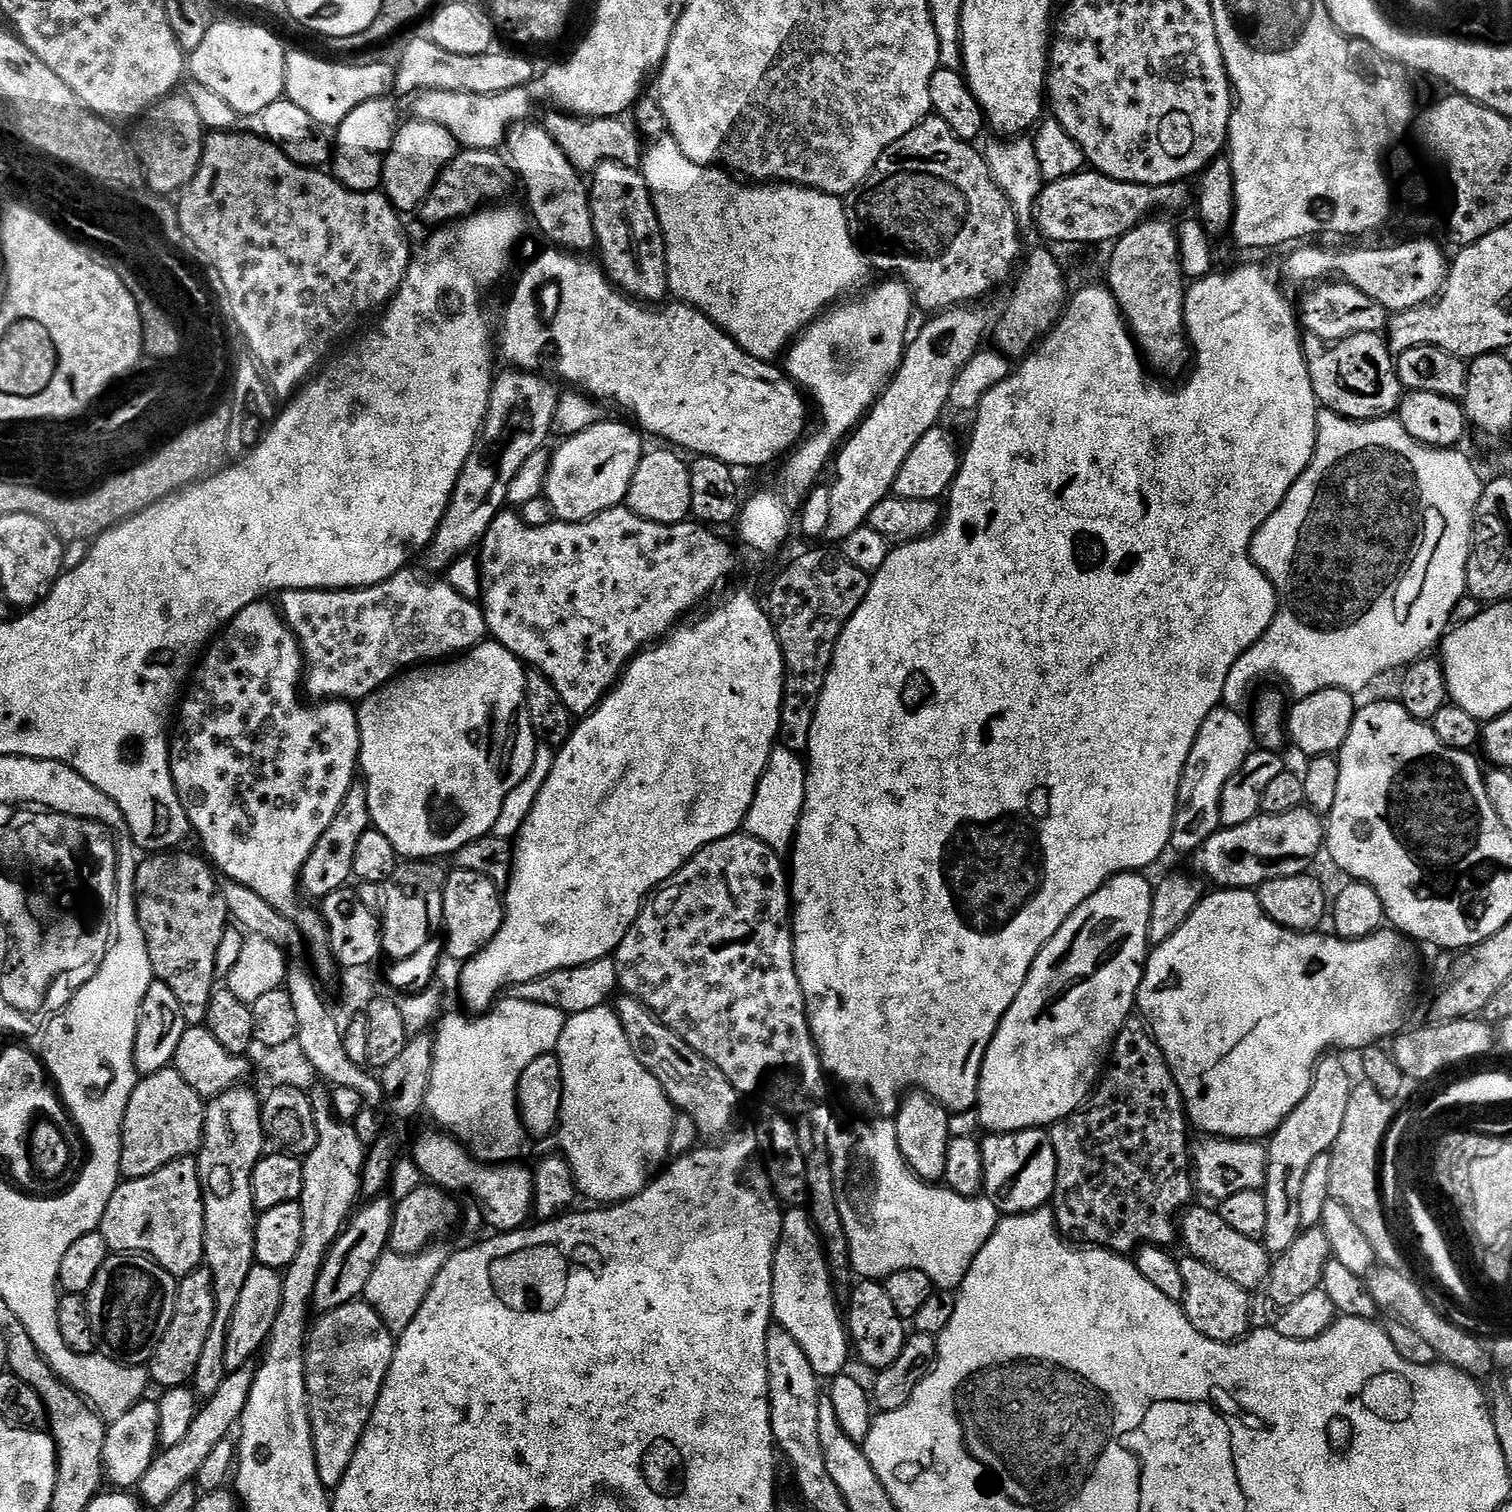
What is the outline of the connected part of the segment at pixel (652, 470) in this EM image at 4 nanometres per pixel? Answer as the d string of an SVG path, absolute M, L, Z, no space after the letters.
M656 446L653 450L645 451L644 457L638 462L638 470L634 470L634 478L630 482L630 490L626 507L655 524L683 524L689 519L692 507L690 506L690 464L679 451L668 446Z

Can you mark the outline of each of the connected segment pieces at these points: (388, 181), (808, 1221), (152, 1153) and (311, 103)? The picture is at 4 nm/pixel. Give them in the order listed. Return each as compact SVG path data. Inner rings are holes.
M415 118L409 124L401 123L396 129L396 137L390 150L384 155L382 170L382 191L397 212L415 213L426 198L442 170L456 157L456 139L440 124Z
M807 1207L802 1208L788 1208L784 1212L784 1221L782 1222L782 1234L780 1241L776 1247L774 1254L774 1270L772 1271L772 1319L782 1329L786 1330L786 1334L791 1334L794 1337L794 1342L798 1342L798 1346L802 1346L802 1351L805 1352L810 1366L814 1366L817 1376L821 1378L831 1378L841 1375L845 1371L844 1368L848 1364L848 1352L850 1356L850 1337L846 1327L845 1317L842 1315L842 1308L840 1312L840 1304L836 1301L837 1285L834 1283L831 1267L828 1263L828 1253L824 1250L824 1242L820 1239L820 1231L816 1229L816 1223L812 1220L812 1213Z
M169 1066L154 1074L137 1079L136 1088L130 1094L130 1102L126 1106L126 1118L122 1126L122 1150L120 1151L120 1175L124 1180L137 1180L154 1174L154 1170L162 1170L183 1156L195 1157L204 1143L204 1118L206 1100L178 1074L175 1067Z
M285 51L284 96L294 106L306 110L325 130L335 130L362 102L389 95L396 83L396 68L388 64L331 64L308 52Z

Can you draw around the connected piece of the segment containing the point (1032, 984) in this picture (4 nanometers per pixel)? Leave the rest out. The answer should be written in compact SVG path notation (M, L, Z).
M1123 872L1107 880L1062 922L1062 930L1038 954L982 1062L976 1103L985 1133L1047 1129L1077 1111L1097 1087L1116 1035L1136 1008L1136 995L1150 955L1148 931L1154 884L1146 877L1139 872Z

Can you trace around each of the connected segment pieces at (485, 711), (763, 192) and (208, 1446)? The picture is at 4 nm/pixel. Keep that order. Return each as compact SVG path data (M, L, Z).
M485 642L476 648L471 648L459 658L449 659L447 662L436 662L431 666L417 666L407 672L400 673L390 684L384 685L374 694L359 701L356 708L356 717L360 727L360 762L359 771L362 773L363 783L368 785L368 801L370 814L375 831L386 834L394 846L397 857L407 858L409 861L440 858L436 856L451 857L462 846L474 842L478 838L489 835L498 822L498 814L502 814L502 802L506 802L506 794L530 774L532 763L536 757L538 741L528 711L524 705L524 678L525 665L510 650L495 642Z
M683 158L675 159L668 160L665 164L645 163L642 168L645 184L649 188L653 206L656 208L661 234L664 235L668 291L679 303L688 304L691 308L706 314L706 318L714 321L746 354L759 360L775 361L777 359L775 356L780 351L781 355L805 328L819 319L825 309L835 305L841 298L847 297L844 296L847 292L854 291L867 278L870 265L852 240L844 209L845 201L841 197L831 196L816 188L801 188L799 184L787 182L741 182L731 171L719 166L695 164Z
M251 1367L239 1368L237 1372L229 1372L228 1377L218 1388L218 1394L209 1397L205 1404L208 1404L197 1411L194 1422L190 1422L190 1430L186 1433L186 1438L178 1442L178 1446L164 1448L157 1455L156 1460L142 1474L142 1482L138 1485L138 1496L145 1505L148 1504L152 1510L159 1510L178 1491L181 1486L193 1483L198 1470L202 1470L202 1465L206 1462L206 1457L222 1442L222 1438L232 1436L234 1429L240 1423L240 1415L246 1410L246 1402L250 1398L252 1383L256 1377L255 1371Z

